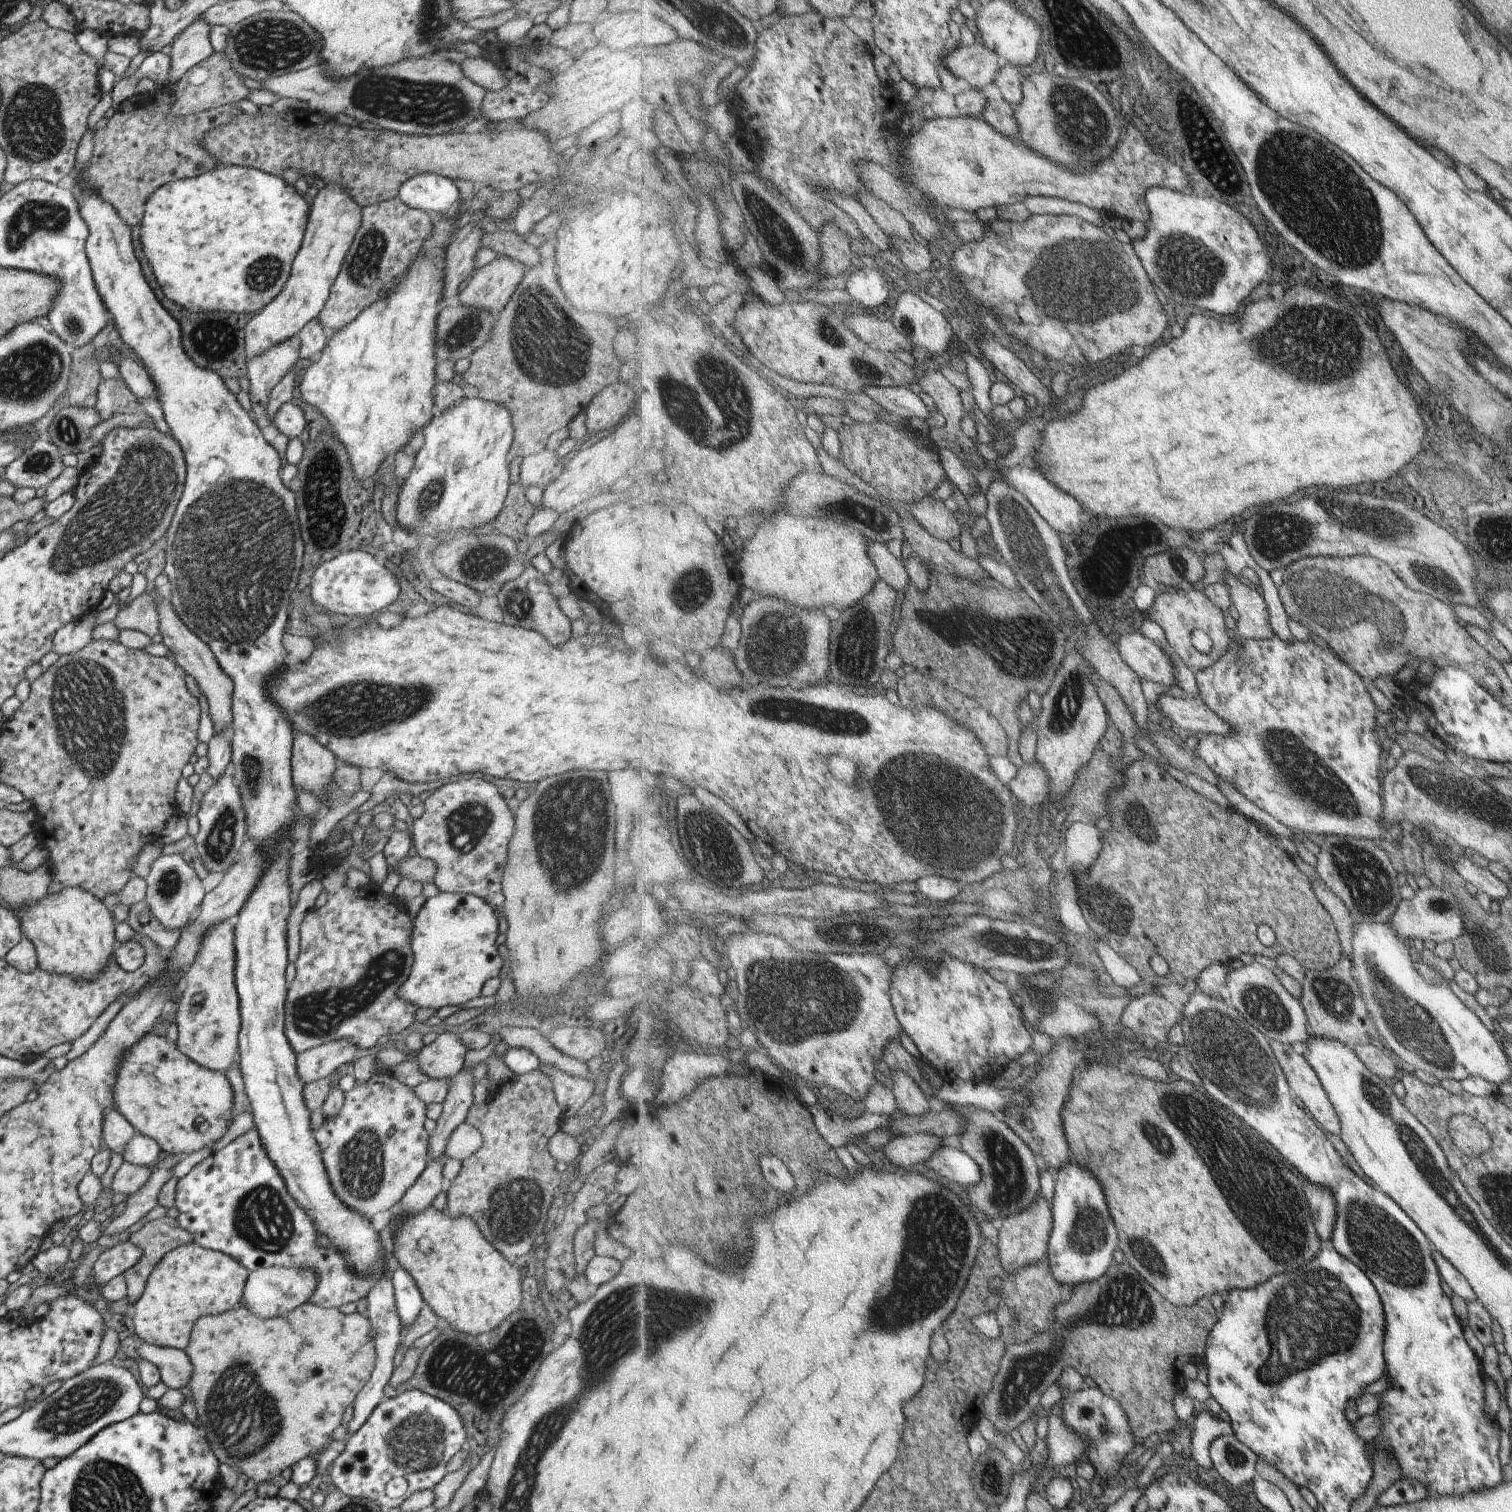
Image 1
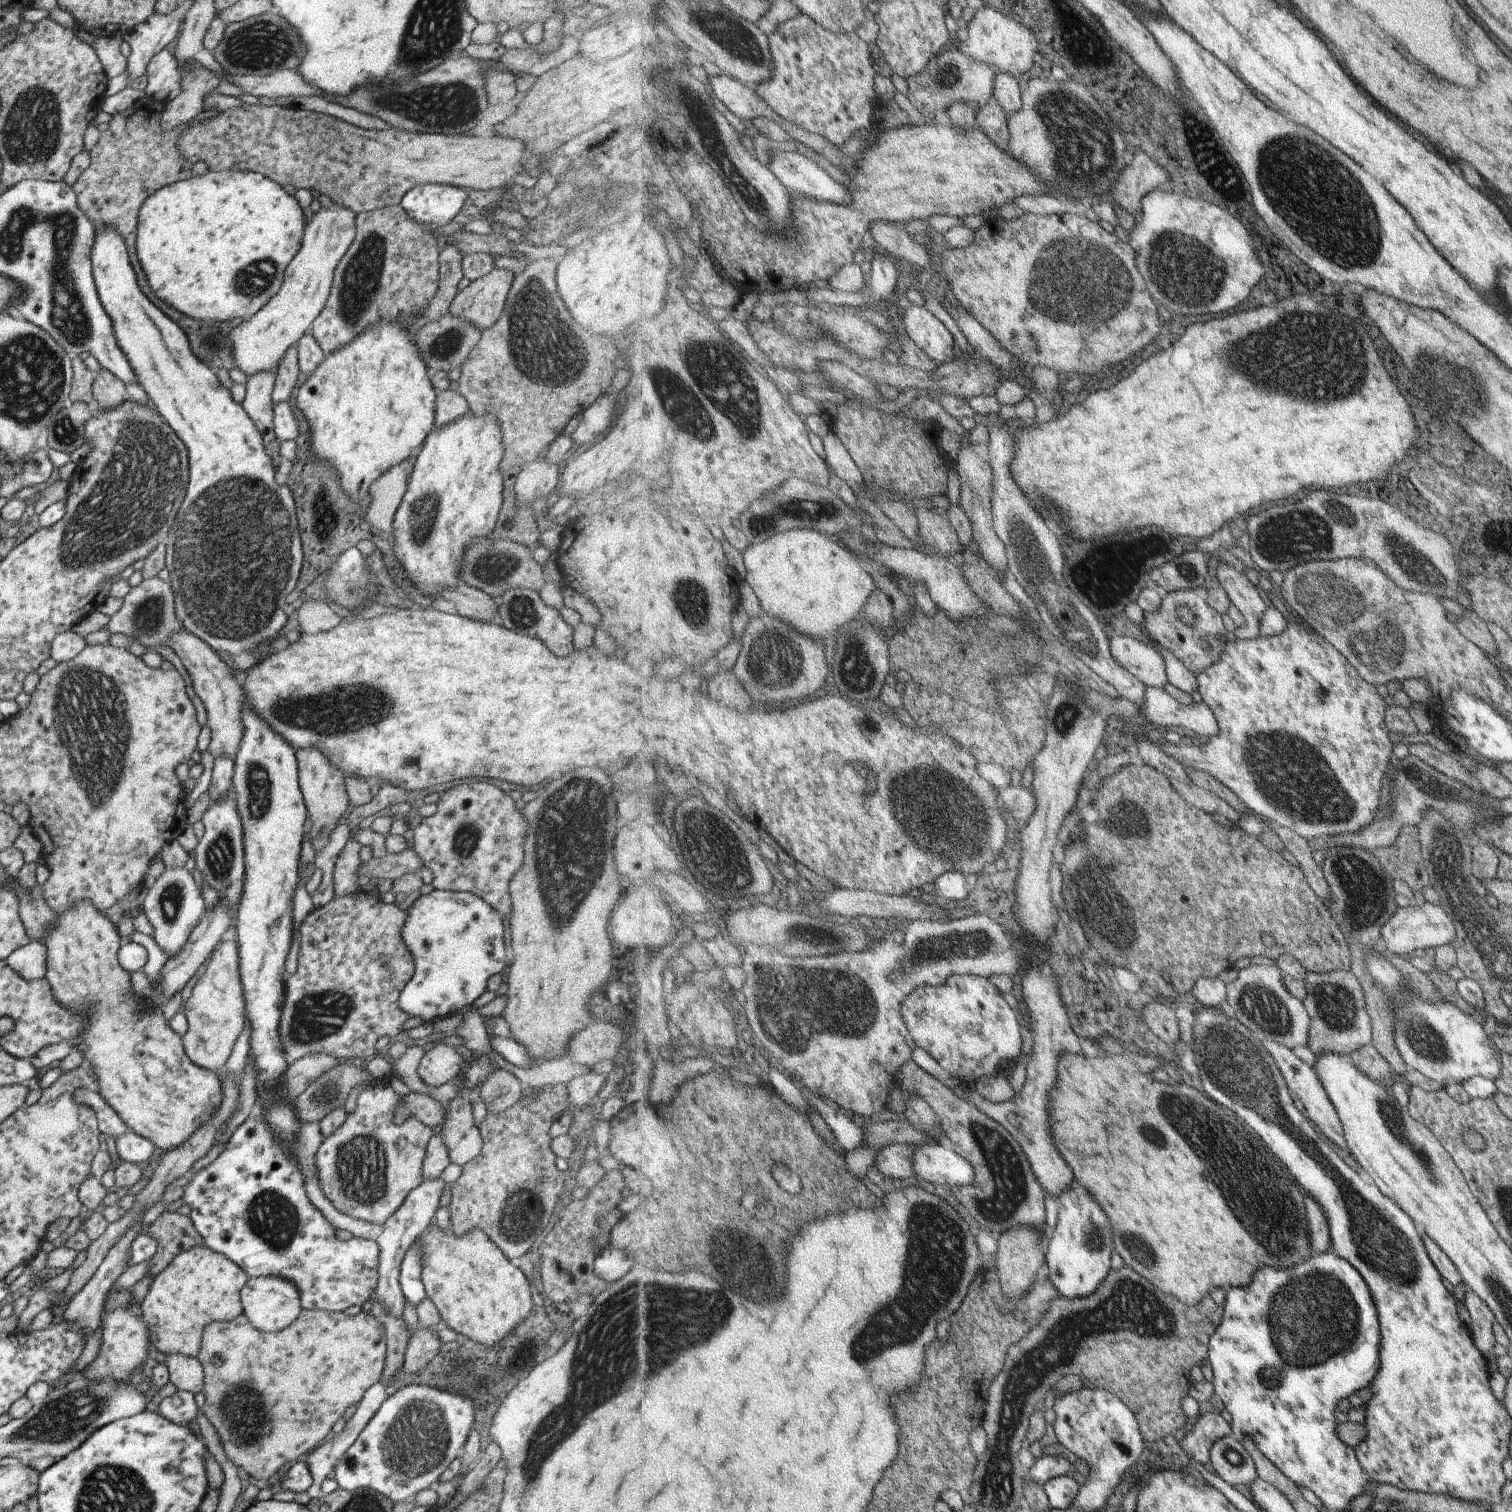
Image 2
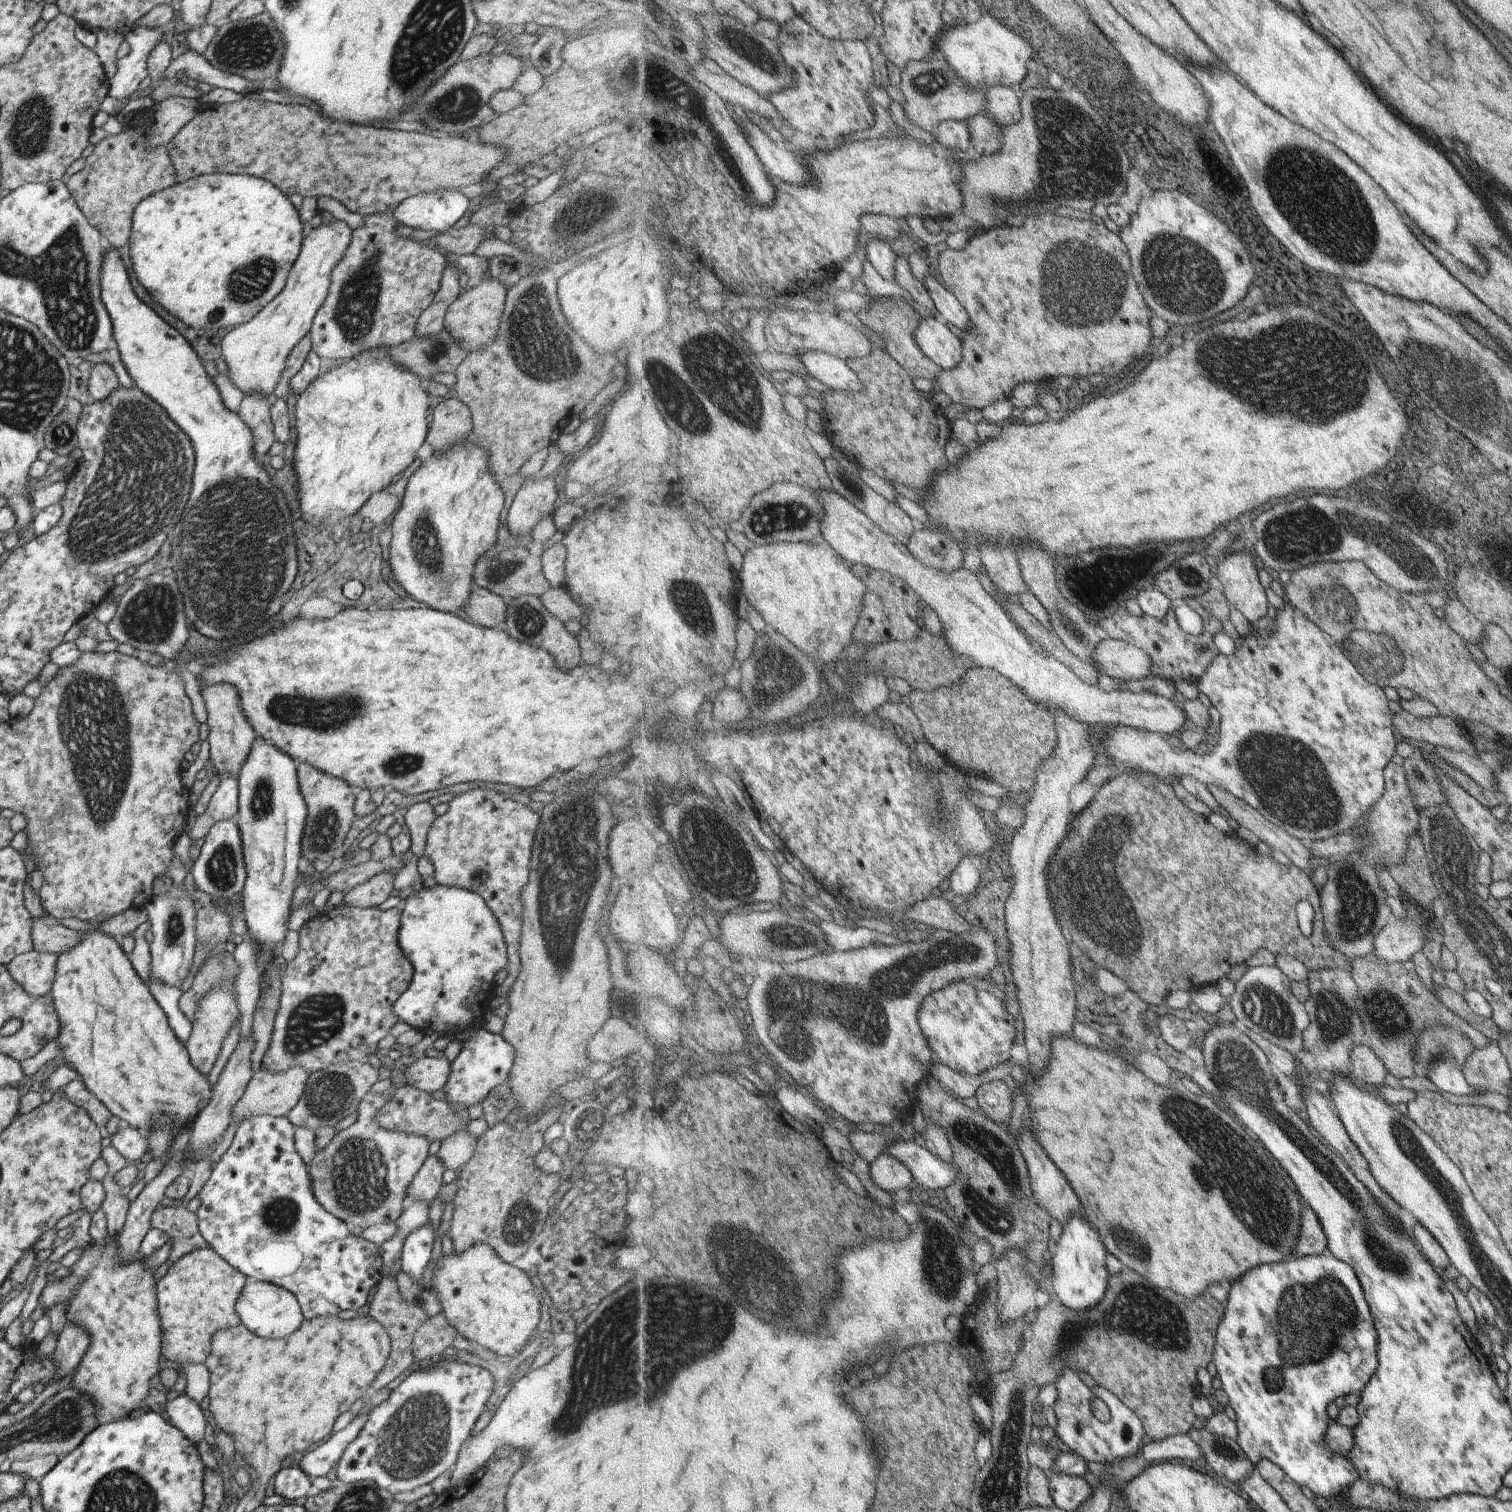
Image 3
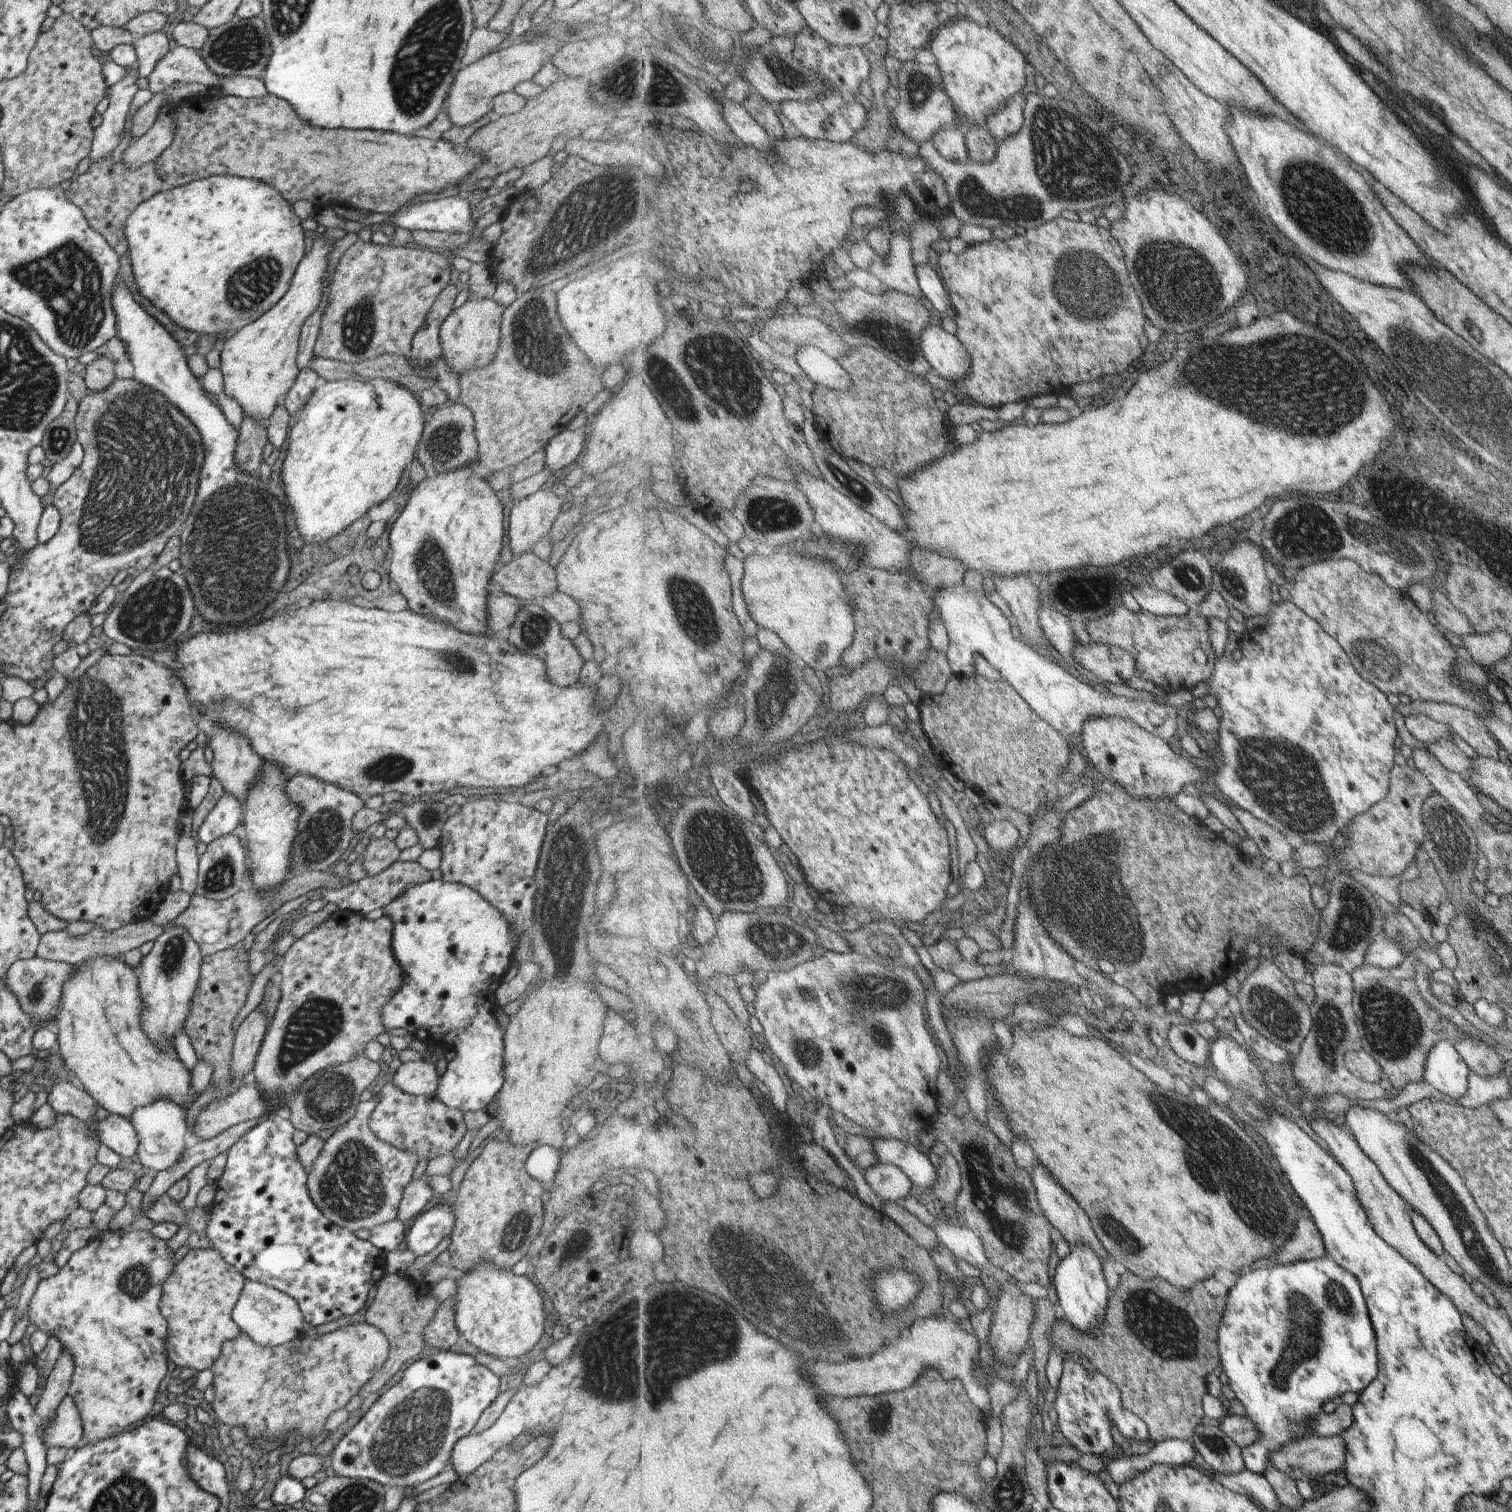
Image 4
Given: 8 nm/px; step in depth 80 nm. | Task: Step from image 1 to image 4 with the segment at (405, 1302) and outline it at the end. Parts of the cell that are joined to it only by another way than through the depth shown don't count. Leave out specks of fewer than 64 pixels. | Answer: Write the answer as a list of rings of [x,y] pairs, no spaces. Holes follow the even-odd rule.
[[[453,1204],[436,1205],[420,1213],[407,1229],[402,1248],[422,1256],[436,1248],[444,1236],[450,1235],[457,1223]]]

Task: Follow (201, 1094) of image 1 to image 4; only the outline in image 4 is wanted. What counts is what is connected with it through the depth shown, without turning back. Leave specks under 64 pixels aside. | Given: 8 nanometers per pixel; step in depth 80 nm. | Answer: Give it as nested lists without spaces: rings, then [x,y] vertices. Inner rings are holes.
[[[100,956],[81,963],[80,972],[63,986],[61,1009],[56,1012],[55,1031],[67,1070],[98,1105],[128,1120],[135,1108],[146,1106],[158,1097],[168,1097],[190,1107],[198,1098],[191,1088],[191,1073],[178,1059],[174,1043],[169,1043],[166,1049],[160,1051],[144,1034],[139,1021],[142,999],[139,995],[138,972],[115,958]]]

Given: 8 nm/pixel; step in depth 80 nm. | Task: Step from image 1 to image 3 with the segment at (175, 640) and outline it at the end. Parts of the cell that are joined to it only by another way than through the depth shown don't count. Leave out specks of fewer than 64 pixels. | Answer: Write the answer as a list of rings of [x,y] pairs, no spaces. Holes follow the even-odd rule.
[[[199,680],[200,695],[204,700],[208,714],[208,728],[210,734],[210,760],[214,764],[217,774],[230,774],[238,777],[238,772],[242,768],[242,762],[246,762],[246,754],[250,754],[250,746],[254,744],[254,730],[248,720],[244,718],[238,690],[226,682],[218,684],[208,684],[204,680]]]

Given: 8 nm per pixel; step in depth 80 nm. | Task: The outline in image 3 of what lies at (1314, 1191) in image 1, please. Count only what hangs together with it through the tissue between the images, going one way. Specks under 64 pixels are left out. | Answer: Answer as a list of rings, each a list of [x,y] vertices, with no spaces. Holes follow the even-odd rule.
[[[1304,1204],[1302,1214],[1302,1238],[1296,1250],[1296,1257],[1320,1255],[1327,1250],[1327,1239],[1320,1218],[1310,1204]]]

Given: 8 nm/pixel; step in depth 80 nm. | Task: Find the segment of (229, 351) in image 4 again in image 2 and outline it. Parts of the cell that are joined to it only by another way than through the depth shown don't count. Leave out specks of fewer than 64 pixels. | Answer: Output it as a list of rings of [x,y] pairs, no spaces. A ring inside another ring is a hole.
[[[332,202],[329,208],[320,206],[319,211],[313,214],[310,222],[306,224],[300,250],[298,250],[298,254],[294,256],[294,259],[285,271],[285,278],[280,291],[264,308],[260,309],[257,314],[254,314],[253,318],[239,321],[239,323],[234,323],[234,326],[230,326],[230,328],[234,328],[228,334],[228,342],[232,344],[231,358],[234,358],[234,364],[245,375],[252,376],[256,372],[270,372],[270,370],[274,372],[285,353],[290,349],[290,346],[295,345],[298,338],[311,329],[314,320],[328,301],[334,280],[334,272],[336,272],[338,264],[346,255],[348,248],[352,246],[352,242],[356,237],[356,217],[357,215],[354,214],[354,210],[340,206],[336,202]]]

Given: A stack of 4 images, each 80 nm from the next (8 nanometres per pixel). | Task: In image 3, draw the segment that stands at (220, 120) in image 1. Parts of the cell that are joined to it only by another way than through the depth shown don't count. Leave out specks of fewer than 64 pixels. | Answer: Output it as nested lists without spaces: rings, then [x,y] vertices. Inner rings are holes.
[[[152,108],[146,110],[142,118],[135,118],[120,133],[108,134],[104,140],[100,140],[94,146],[92,154],[86,158],[86,167],[80,170],[78,174],[71,176],[67,182],[72,198],[78,204],[78,208],[82,210],[88,222],[100,231],[108,246],[114,246],[116,250],[122,250],[124,246],[128,246],[132,228],[132,217],[138,203],[151,194],[156,194],[156,192],[178,183],[174,166],[172,166],[172,160],[170,160],[168,146],[162,144],[162,146],[154,148],[154,146],[148,144],[148,135],[152,130],[154,122],[153,114]]]

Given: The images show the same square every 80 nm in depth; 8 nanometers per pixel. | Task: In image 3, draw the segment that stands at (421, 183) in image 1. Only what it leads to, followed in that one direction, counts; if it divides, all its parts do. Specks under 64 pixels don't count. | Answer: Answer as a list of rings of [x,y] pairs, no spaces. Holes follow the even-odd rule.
[[[430,190],[406,198],[393,214],[404,226],[442,232],[459,224],[468,206],[470,200],[458,190]]]

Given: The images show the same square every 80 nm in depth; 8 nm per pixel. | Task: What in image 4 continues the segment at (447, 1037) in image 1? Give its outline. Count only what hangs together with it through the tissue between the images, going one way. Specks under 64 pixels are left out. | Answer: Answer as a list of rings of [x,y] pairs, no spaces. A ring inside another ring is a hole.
[[[424,1060],[397,1064],[393,1085],[414,1096],[434,1095],[439,1083],[436,1066]]]

